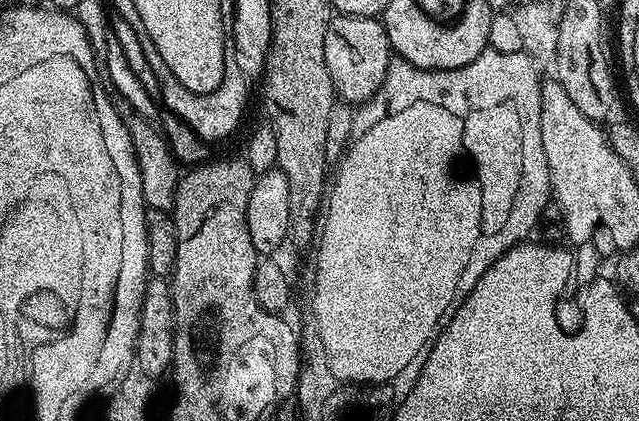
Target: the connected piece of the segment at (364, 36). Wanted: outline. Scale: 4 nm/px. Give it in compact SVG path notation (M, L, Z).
M331 16L328 31L324 34L324 63L328 63L328 75L334 84L334 92L343 102L366 103L374 96L374 92L382 86L384 75L392 60L390 40L386 34L386 26L378 17Z

